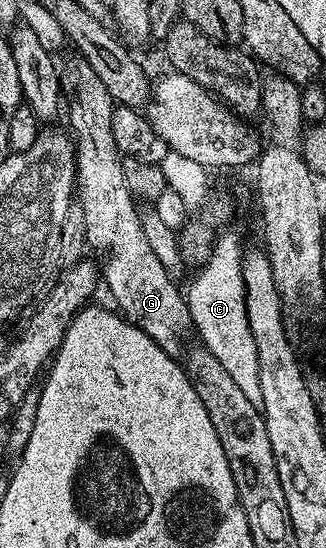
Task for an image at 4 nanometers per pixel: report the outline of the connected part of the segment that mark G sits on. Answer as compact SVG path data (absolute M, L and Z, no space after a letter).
M72 53L59 72L60 90L66 100L66 115L68 111L76 145L75 190L86 217L87 246L108 255L108 264L102 267L103 286L108 286L119 314L142 329L168 355L179 356L180 346L181 351L185 346L184 338L194 331L188 301L185 292L176 288L177 280L168 274L146 242L141 212L136 211L137 200L126 185L124 159L118 145L114 145L114 133L110 133L112 97L79 53Z

